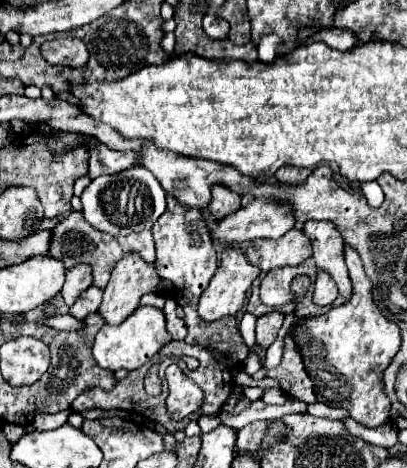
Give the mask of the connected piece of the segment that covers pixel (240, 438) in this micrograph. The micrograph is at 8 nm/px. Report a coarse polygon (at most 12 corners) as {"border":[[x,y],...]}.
{"border":[[253,422],[237,432],[237,448],[245,452],[259,448],[259,428],[267,422]]}

